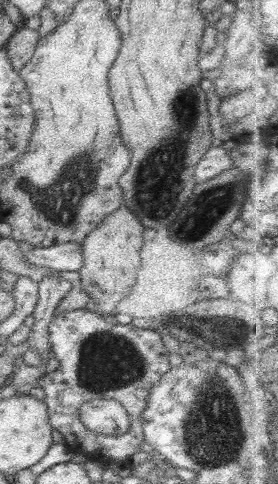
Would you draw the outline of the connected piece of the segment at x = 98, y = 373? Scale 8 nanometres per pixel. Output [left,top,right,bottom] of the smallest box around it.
[37,308,169,465]

